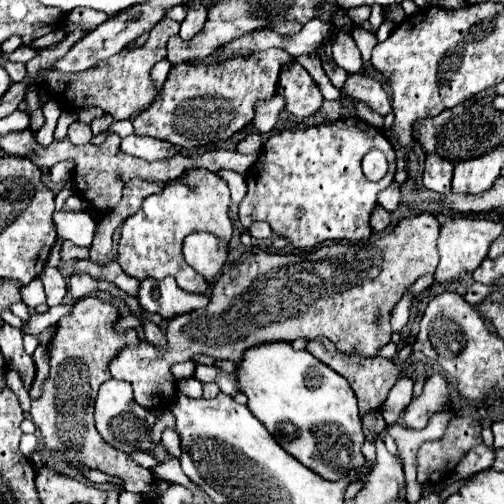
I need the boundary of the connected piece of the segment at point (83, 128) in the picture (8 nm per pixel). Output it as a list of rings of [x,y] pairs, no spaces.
[[[72,122],[68,128],[68,138],[72,144],[88,144],[92,138],[92,130],[88,124],[80,124],[80,122]]]

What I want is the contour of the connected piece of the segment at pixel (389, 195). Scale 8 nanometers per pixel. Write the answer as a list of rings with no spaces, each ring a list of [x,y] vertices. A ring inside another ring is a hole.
[[[392,182],[388,188],[384,188],[378,196],[378,204],[388,212],[396,212],[400,206],[400,186]]]

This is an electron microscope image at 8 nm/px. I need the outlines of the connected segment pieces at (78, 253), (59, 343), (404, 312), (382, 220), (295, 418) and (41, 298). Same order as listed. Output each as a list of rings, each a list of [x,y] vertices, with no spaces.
[[[62,242],[62,248],[60,248],[60,260],[62,260],[62,262],[80,260],[80,258],[88,258],[88,248],[78,248],[78,246],[74,246],[74,244]]]
[[[86,296],[72,306],[72,312],[68,316],[60,318],[56,332],[48,344],[50,374],[42,386],[40,398],[32,400],[30,416],[42,432],[44,448],[50,450],[56,460],[68,462],[80,474],[82,468],[118,474],[122,476],[126,484],[124,488],[128,492],[144,494],[148,492],[148,488],[152,488],[152,480],[156,480],[152,470],[136,464],[132,456],[118,452],[108,442],[104,442],[94,426],[96,392],[102,382],[112,378],[108,362],[118,354],[118,350],[138,340],[136,330],[128,330],[126,334],[118,334],[114,330],[118,316],[120,314],[114,304],[108,304],[96,296]]]
[[[404,294],[404,298],[396,304],[396,308],[392,312],[392,328],[394,328],[394,332],[398,332],[398,330],[402,330],[406,326],[408,316],[410,316],[412,300],[414,300],[412,294]]]
[[[378,206],[372,210],[372,220],[374,220],[374,226],[378,226],[380,230],[374,230],[374,232],[382,232],[388,224],[390,224],[390,214],[388,212],[384,212],[384,210],[380,210]]]
[[[290,342],[260,344],[260,348],[248,348],[248,352],[244,352],[244,360],[236,366],[234,376],[236,384],[240,384],[240,392],[248,396],[250,412],[266,426],[266,430],[288,454],[292,454],[312,472],[320,474],[326,480],[336,480],[344,478],[350,470],[366,462],[360,452],[364,444],[362,422],[350,384],[332,368],[316,360],[310,352],[294,350]]]
[[[34,278],[30,284],[22,286],[20,294],[22,294],[22,302],[28,308],[36,308],[46,302],[46,294],[44,294],[44,286],[40,284],[40,278]]]

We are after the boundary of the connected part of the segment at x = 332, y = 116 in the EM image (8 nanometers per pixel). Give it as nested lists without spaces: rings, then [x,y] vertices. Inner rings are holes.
[[[324,100],[324,104],[322,104],[320,112],[326,116],[326,120],[328,120],[328,122],[336,122],[336,120],[340,120],[342,106],[340,106],[338,102],[328,102],[328,100]]]

